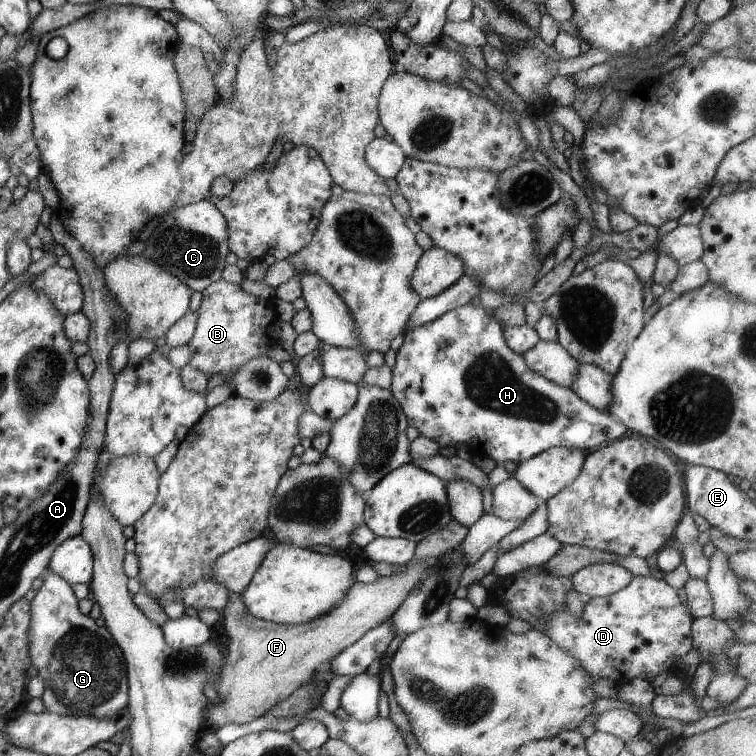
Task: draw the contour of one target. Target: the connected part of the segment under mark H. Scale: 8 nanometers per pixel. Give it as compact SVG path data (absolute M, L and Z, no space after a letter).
M465 303L404 333L402 344L395 352L395 363L390 369L391 383L389 391L401 405L408 426L413 426L413 428L417 429L419 435L434 440L440 447L453 446L453 448L457 449L458 445L464 445L469 454L471 454L471 458L477 462L485 458L490 458L493 463L502 463L511 460L511 462L515 464L527 460L555 445L590 452L615 439L623 438L625 434L629 434L626 426L619 419L615 419L609 414L591 408L591 406L584 400L581 400L571 389L557 386L555 383L543 378L540 374L533 372L525 364L523 355L513 352L505 344L502 337L502 329L499 321L493 316L493 313L489 309L483 308L480 305L475 306L470 303Z

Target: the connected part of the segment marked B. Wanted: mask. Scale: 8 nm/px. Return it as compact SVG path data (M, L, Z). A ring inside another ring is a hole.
M222 278L211 283L200 293L202 299L195 310L196 327L191 338L186 342L191 351L191 359L188 363L203 371L207 376L221 372L225 376L223 382L227 383L233 392L232 376L239 366L250 358L264 355L268 349L279 345L277 337L280 320L276 317L270 298L259 298L243 292L238 284L225 282Z

